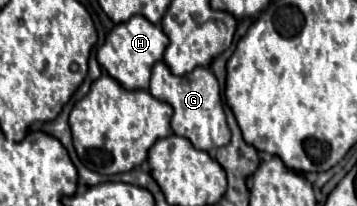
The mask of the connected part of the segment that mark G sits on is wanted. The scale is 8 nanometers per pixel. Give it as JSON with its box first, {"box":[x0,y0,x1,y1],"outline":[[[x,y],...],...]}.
{"box":[149,62,231,152],"outline":[[[157,62],[157,66],[153,66],[149,92],[155,98],[171,104],[171,108],[173,108],[173,118],[171,118],[173,132],[177,136],[189,138],[197,150],[209,152],[209,150],[221,148],[229,142],[231,132],[229,132],[225,112],[223,112],[223,104],[221,104],[219,82],[209,68],[197,68],[185,76],[175,76],[167,68],[165,62]]]}

